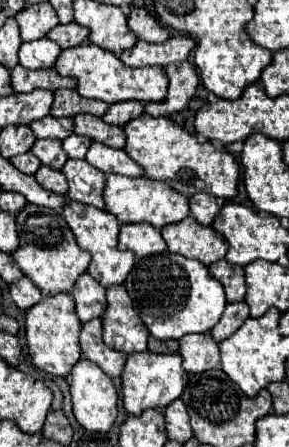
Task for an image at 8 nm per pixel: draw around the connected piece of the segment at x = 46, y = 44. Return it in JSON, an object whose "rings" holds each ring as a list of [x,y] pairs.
{"rings":[[[47,37],[29,41],[29,43],[23,43],[19,49],[19,63],[27,69],[49,69],[55,65],[61,51],[63,49]]]}

